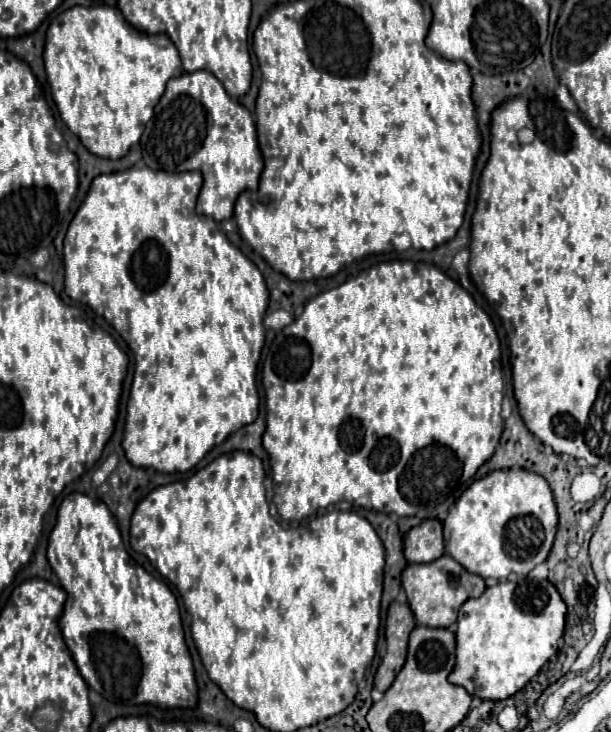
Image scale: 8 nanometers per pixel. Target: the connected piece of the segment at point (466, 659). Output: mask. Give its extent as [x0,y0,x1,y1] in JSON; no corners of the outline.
[449,576,567,700]

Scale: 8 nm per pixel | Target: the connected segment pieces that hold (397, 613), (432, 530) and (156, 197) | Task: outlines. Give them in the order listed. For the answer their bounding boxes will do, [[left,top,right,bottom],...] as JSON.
[[375,602,415,692],[405,520,443,562],[63,168,269,472]]

